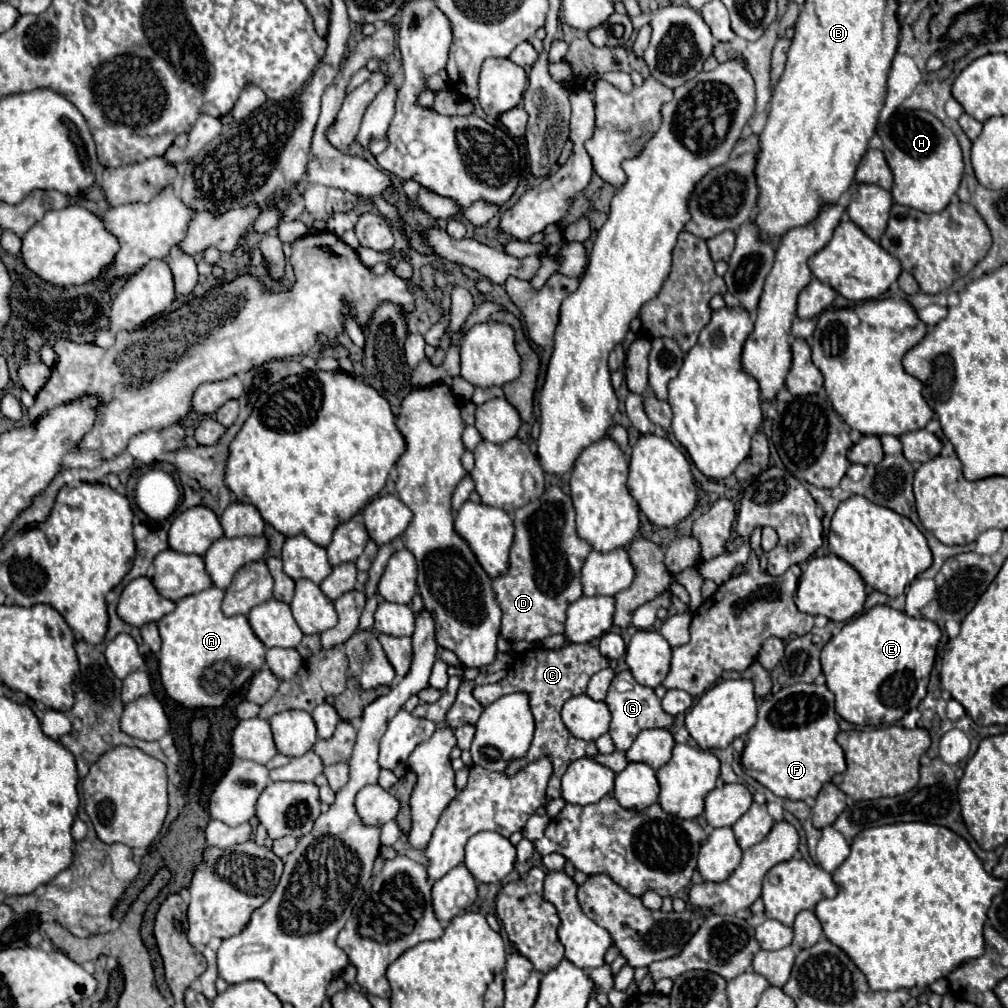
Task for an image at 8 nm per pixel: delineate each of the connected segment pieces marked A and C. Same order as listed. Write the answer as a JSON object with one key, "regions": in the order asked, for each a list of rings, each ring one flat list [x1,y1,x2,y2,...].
{"regions":[[[208,587,196,595,184,597,176,603,176,609,158,621,162,651,160,651,160,681,166,693,184,707,220,707,230,693,238,691,262,665,266,647,254,635,248,619,244,615,226,617,220,609,224,591,218,587]],[[566,643,558,649,528,649,526,653,522,655,516,655,516,659,512,661,512,665,508,667,508,675,494,683,494,685,482,685,482,687,476,687,472,691,472,695,486,707,490,705,492,701,496,701,498,697,502,695,508,695,512,691,526,691,528,693,528,699,530,699,530,711,534,715,534,723,536,723,536,731,534,731,534,739,532,739,532,745,526,753,526,757,522,757,520,761,512,761,512,765,508,767,508,771,512,773,506,773,508,777,510,775,516,775,520,769,524,769,524,765,532,763,532,761,538,761,540,757,548,757,554,765,554,775,548,783,548,797,562,797,562,789,560,789,560,779,566,771,566,767,574,761,574,759,580,759,580,757,592,757,596,755,596,747,592,741,582,741,582,739,576,739,568,729,566,725,562,723,560,719,560,711,562,711,562,705,574,697,574,695,582,695,586,691,586,685,590,681,590,677,594,673,598,673,600,669,606,669,608,667,608,659,600,655,600,651,586,643,586,645,574,645,574,643]]]}

